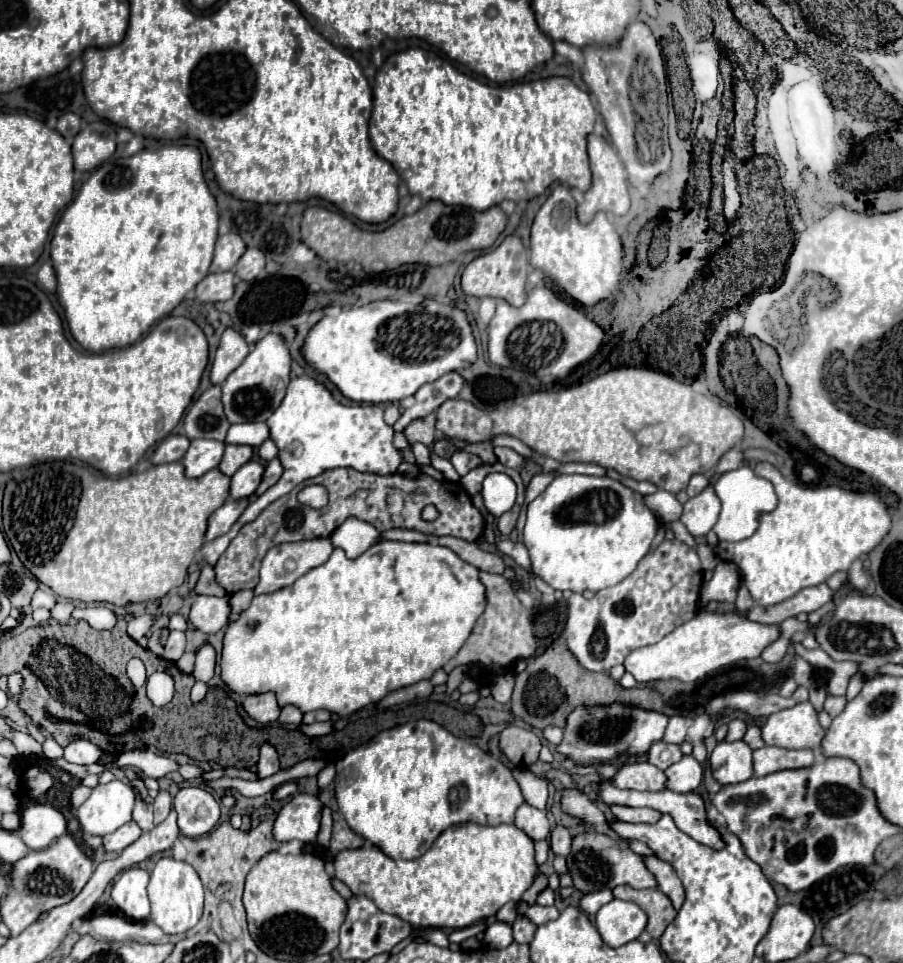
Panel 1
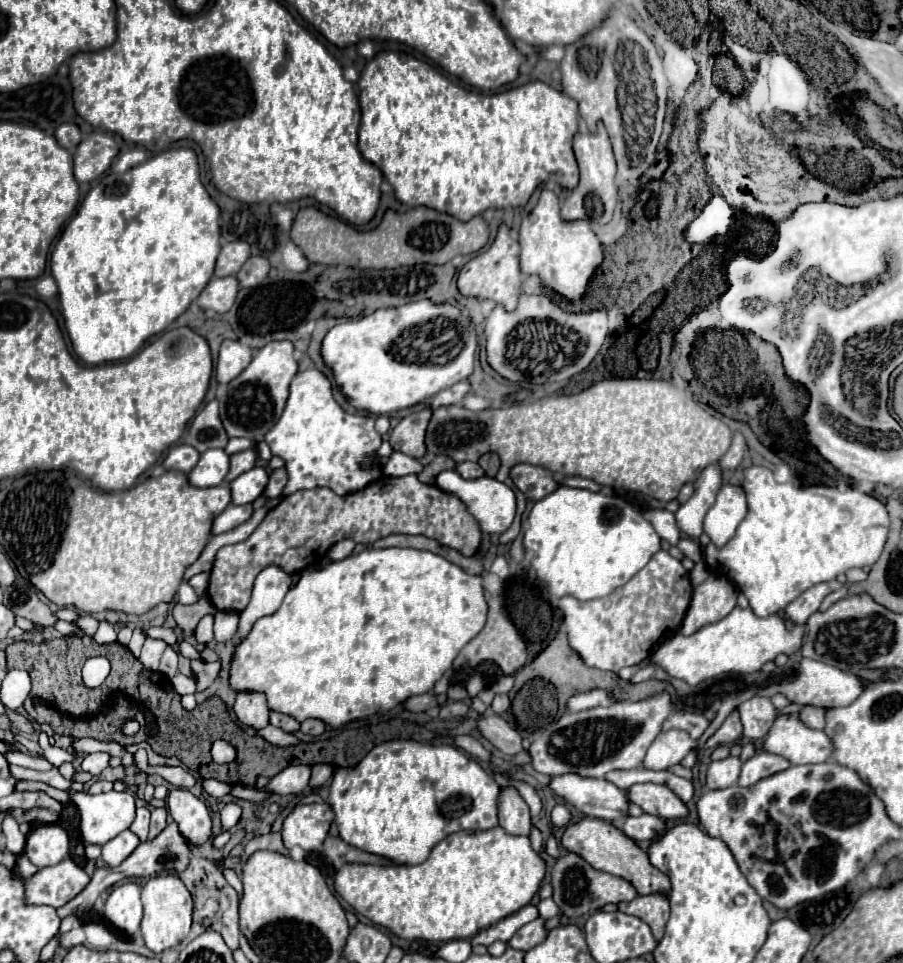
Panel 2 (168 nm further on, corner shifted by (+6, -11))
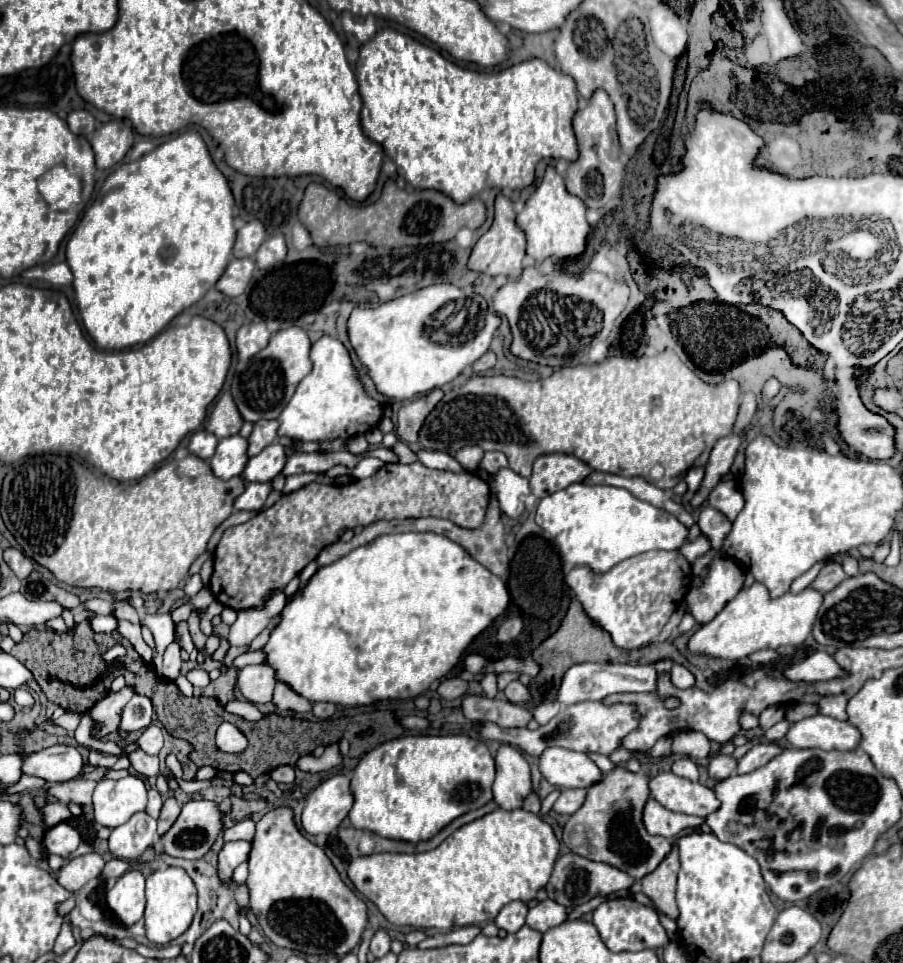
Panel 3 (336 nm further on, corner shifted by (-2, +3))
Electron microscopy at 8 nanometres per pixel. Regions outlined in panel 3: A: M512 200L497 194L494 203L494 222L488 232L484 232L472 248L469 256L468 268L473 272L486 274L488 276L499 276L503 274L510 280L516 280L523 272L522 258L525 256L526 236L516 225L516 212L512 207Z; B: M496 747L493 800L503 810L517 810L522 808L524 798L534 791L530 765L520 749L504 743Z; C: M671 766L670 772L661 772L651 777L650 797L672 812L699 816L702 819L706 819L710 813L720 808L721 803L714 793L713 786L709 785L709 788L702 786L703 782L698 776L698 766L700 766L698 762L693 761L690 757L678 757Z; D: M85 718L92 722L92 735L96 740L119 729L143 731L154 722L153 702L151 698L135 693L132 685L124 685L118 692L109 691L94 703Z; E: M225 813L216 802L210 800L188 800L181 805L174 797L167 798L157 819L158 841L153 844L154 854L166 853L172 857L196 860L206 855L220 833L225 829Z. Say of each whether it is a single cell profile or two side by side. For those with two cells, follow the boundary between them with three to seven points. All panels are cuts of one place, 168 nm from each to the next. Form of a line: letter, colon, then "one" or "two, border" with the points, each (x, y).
A: one
B: one
C: two, border (671, 771), (693, 781), (700, 780)
D: two, border (135, 693), (122, 708), (119, 728)
E: two, border (181, 805), (175, 822), (159, 837)

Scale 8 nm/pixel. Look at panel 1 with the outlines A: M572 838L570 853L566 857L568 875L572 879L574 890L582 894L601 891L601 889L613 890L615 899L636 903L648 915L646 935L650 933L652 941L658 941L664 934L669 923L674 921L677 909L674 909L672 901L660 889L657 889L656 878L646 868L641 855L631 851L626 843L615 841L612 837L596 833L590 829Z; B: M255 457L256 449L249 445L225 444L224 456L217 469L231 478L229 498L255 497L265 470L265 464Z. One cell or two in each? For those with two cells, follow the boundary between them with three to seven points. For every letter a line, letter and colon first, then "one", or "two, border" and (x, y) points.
A: two, border (656, 888), (634, 888), (628, 884), (620, 884), (612, 889)
B: two, border (255, 458), (248, 460), (231, 478)

